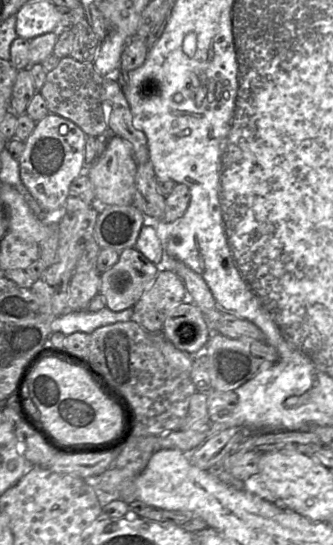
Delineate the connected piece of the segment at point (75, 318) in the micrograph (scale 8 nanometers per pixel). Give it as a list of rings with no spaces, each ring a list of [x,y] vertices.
[[[108,307],[96,312],[87,310],[66,312],[52,322],[51,330],[52,333],[61,332],[66,336],[75,332],[91,334],[97,328],[105,325],[131,321],[133,314],[133,308],[115,312]]]

